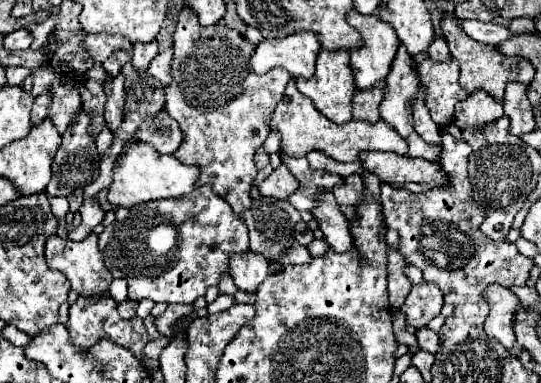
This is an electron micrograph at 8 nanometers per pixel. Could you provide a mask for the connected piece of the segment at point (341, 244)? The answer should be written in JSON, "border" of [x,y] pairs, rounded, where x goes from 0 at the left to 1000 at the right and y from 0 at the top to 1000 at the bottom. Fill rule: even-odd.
{"border":[[[591,504],[584,540],[573,551],[580,572],[588,577],[588,593],[599,608],[599,629],[621,655],[636,661],[651,650],[651,619],[647,619],[647,582],[628,551],[628,535],[621,530],[614,504]]]}

